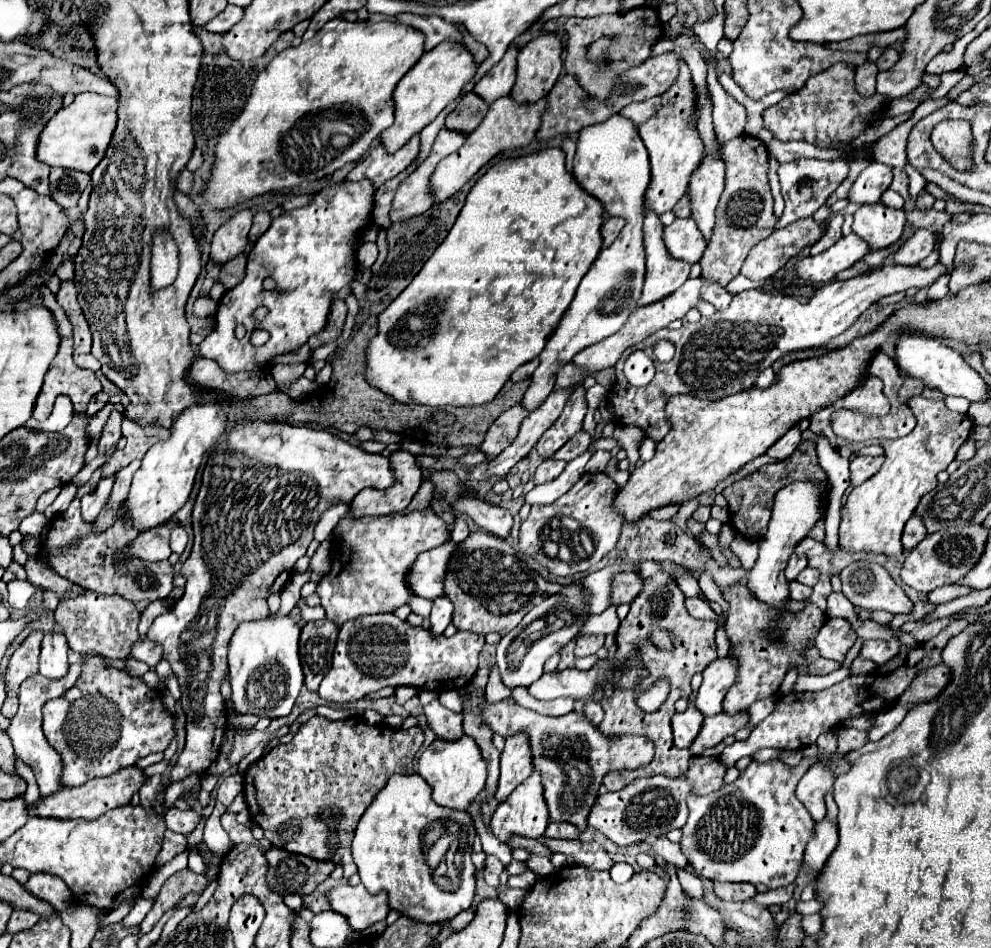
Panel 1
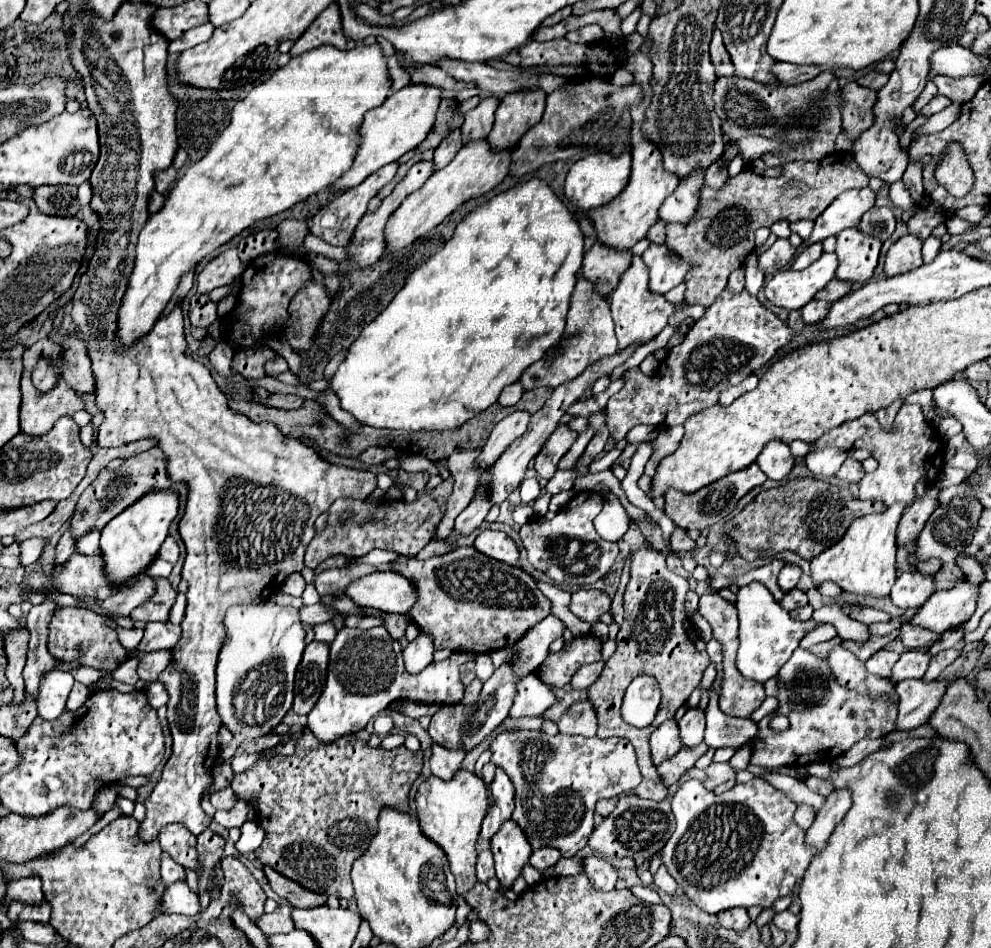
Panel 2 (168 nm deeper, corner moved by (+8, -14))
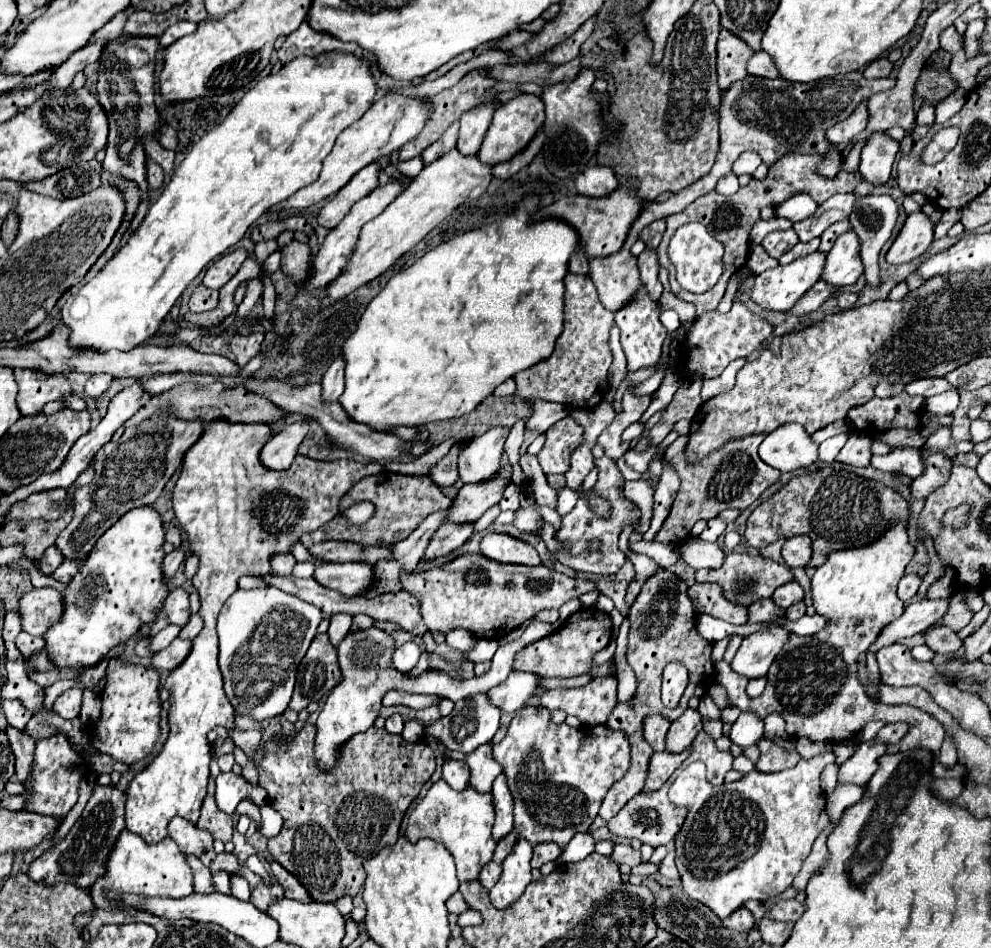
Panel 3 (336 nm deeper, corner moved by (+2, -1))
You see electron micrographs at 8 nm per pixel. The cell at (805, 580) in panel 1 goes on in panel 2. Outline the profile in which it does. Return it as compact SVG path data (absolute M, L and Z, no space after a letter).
M792 589L792 591L788 591L788 593L782 597L780 605L782 605L786 611L792 611L792 609L796 609L796 607L808 605L808 597L806 597L806 593L800 591L800 589Z

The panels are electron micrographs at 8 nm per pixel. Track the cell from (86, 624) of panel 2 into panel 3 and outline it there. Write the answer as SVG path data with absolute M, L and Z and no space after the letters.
M54 588L30 590L20 598L20 624L22 630L42 636L62 614L62 594Z

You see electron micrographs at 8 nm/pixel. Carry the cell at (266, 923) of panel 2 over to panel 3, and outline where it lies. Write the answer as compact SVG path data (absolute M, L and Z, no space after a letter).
M272 880L270 884L268 884L268 882L256 884L256 886L252 888L252 898L250 898L250 902L252 902L258 910L266 912L266 906L270 906L270 902L276 902L278 898L284 898L284 894L282 894L282 888Z

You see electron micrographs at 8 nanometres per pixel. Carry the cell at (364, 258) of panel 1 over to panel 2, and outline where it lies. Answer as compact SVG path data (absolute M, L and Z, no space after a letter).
M396 161L390 163L390 165L386 165L386 167L382 167L380 171L372 173L364 183L360 183L360 185L356 185L356 187L352 187L352 189L346 189L342 195L338 195L338 197L336 197L334 201L330 201L326 207L318 209L314 217L306 219L306 225L308 225L310 233L322 237L324 241L328 241L328 243L333 246L342 245L342 247L348 247L348 245L354 241L354 231L356 231L358 223L362 221L362 217L364 217L364 213L366 213L368 201L370 201L372 197L376 197L376 193L378 193L384 185L388 185L388 183L394 179L398 167L400 167L400 163L396 163Z

